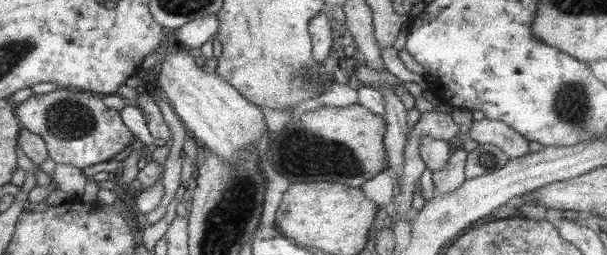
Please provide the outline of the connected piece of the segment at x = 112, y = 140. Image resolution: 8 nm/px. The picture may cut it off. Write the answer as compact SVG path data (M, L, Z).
M58 88L47 94L33 94L16 105L23 128L45 141L49 157L56 163L84 169L115 158L135 134L123 124L120 112L107 107L102 96L82 89Z

